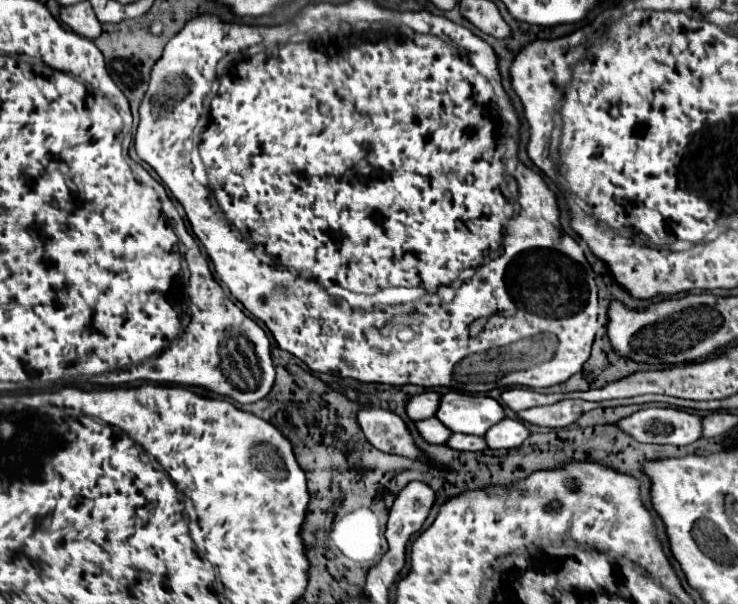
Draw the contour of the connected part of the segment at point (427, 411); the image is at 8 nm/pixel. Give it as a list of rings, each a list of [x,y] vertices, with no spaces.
[[[428,390],[424,394],[412,396],[408,400],[408,404],[406,404],[406,412],[408,412],[408,416],[414,422],[432,418],[432,416],[436,416],[436,410],[440,406],[440,398],[442,398],[442,394],[440,392],[434,392],[434,390]]]

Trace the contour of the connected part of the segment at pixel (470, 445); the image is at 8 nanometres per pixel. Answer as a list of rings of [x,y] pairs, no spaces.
[[[452,434],[450,440],[446,442],[454,450],[468,450],[468,452],[482,452],[488,448],[484,436],[470,436],[470,434]]]

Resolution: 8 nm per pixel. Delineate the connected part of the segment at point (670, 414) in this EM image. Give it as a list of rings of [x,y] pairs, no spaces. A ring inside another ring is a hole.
[[[680,408],[638,410],[632,416],[620,420],[618,426],[632,434],[634,440],[652,444],[686,446],[704,438],[702,416]]]

